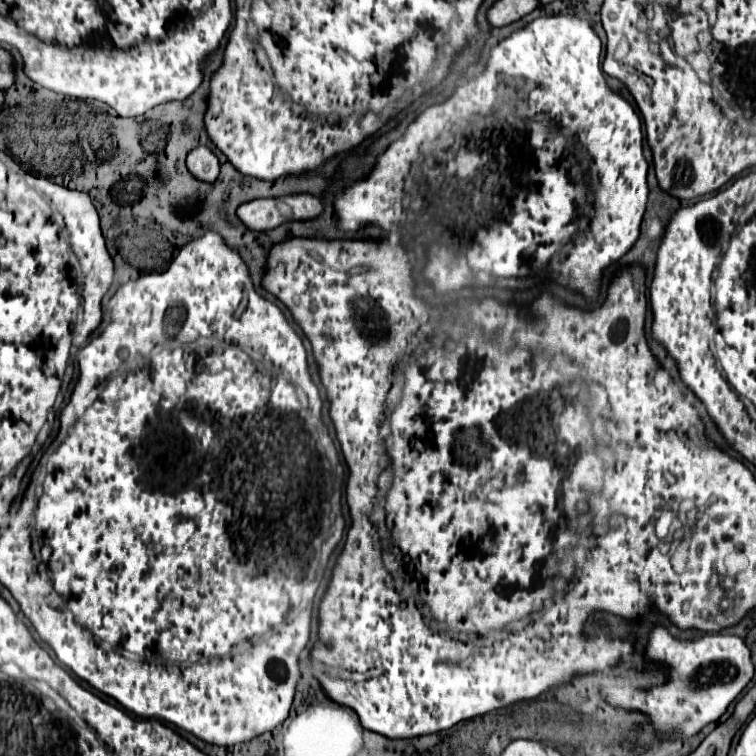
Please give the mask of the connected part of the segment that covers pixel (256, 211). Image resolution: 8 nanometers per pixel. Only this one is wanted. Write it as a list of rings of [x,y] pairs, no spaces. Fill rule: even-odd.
[[[286,195],[259,198],[238,207],[238,219],[252,231],[276,229],[286,221],[314,219],[324,211],[324,203],[314,195]]]

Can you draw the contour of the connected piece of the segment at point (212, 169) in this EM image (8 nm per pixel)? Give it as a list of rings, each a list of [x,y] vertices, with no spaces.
[[[208,147],[192,149],[188,153],[186,167],[198,181],[204,181],[204,183],[214,183],[218,179],[218,173],[220,173],[220,163]]]

